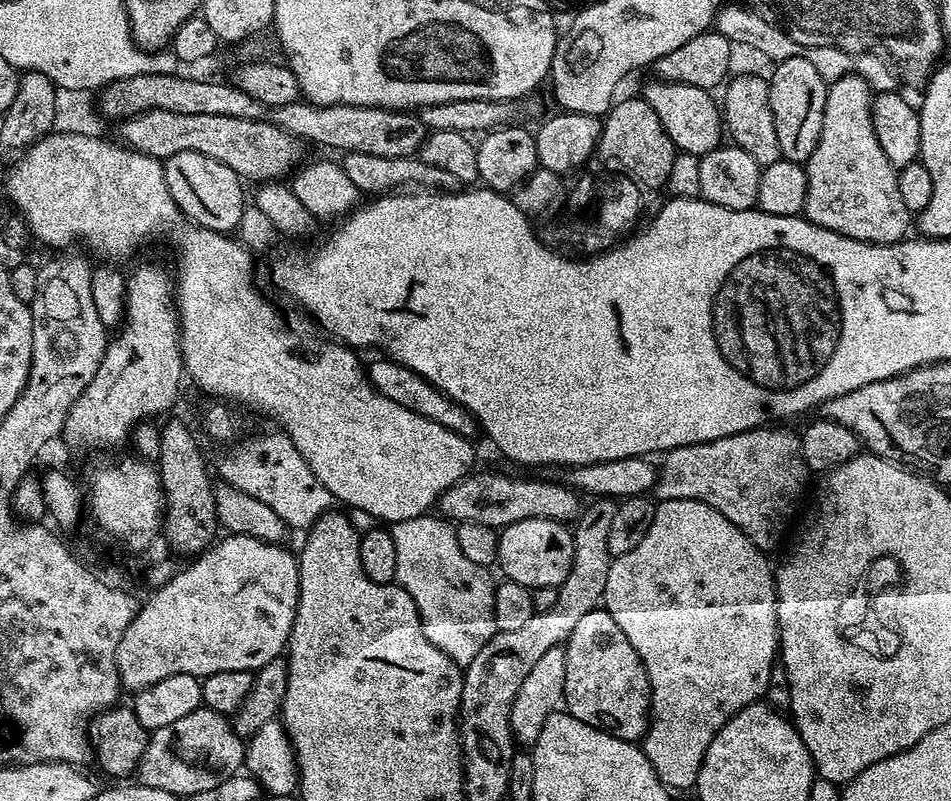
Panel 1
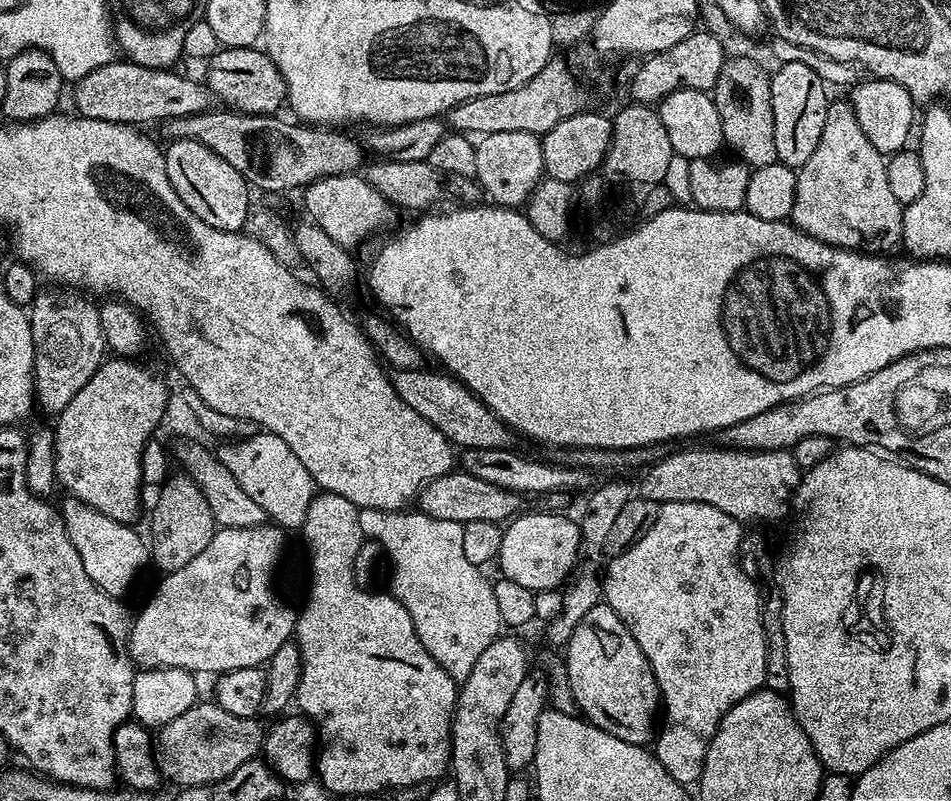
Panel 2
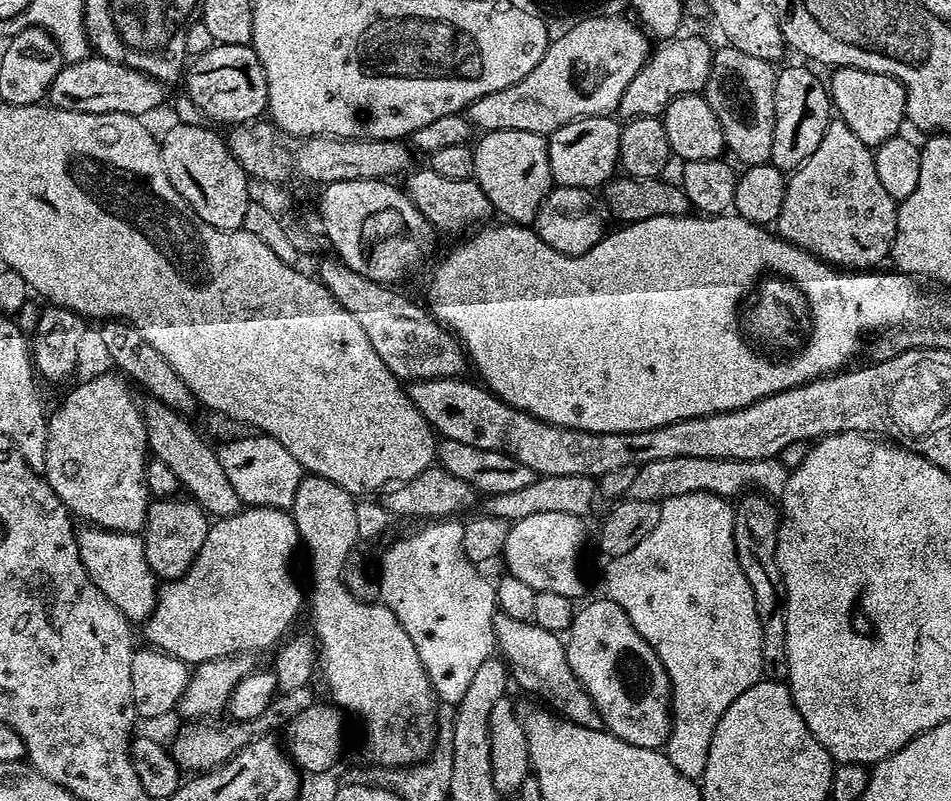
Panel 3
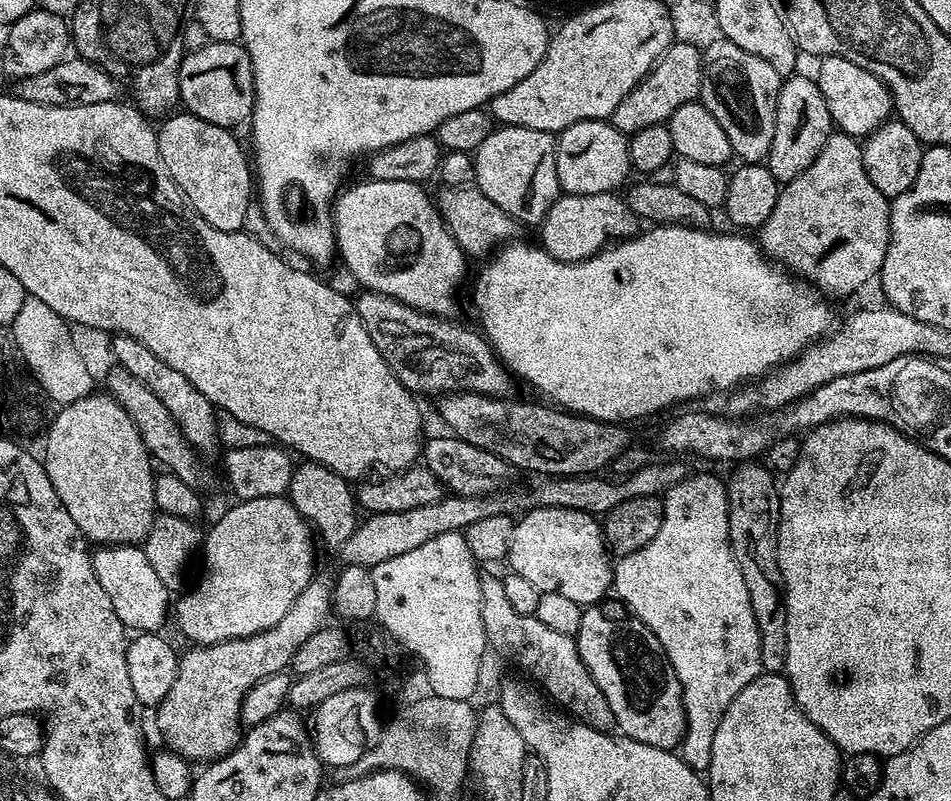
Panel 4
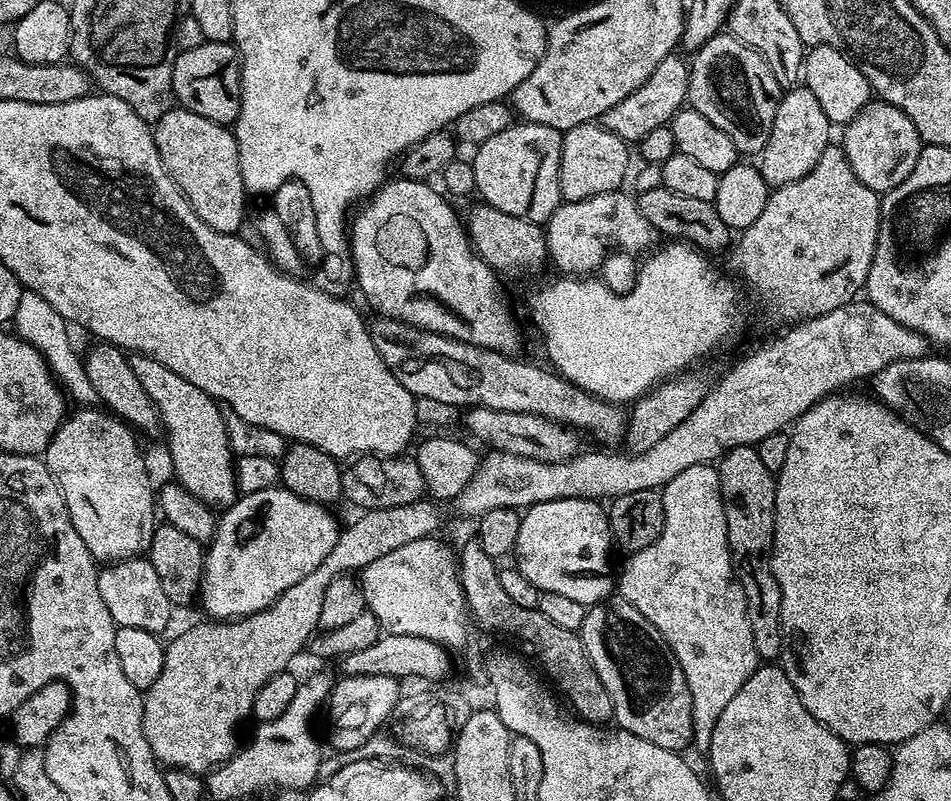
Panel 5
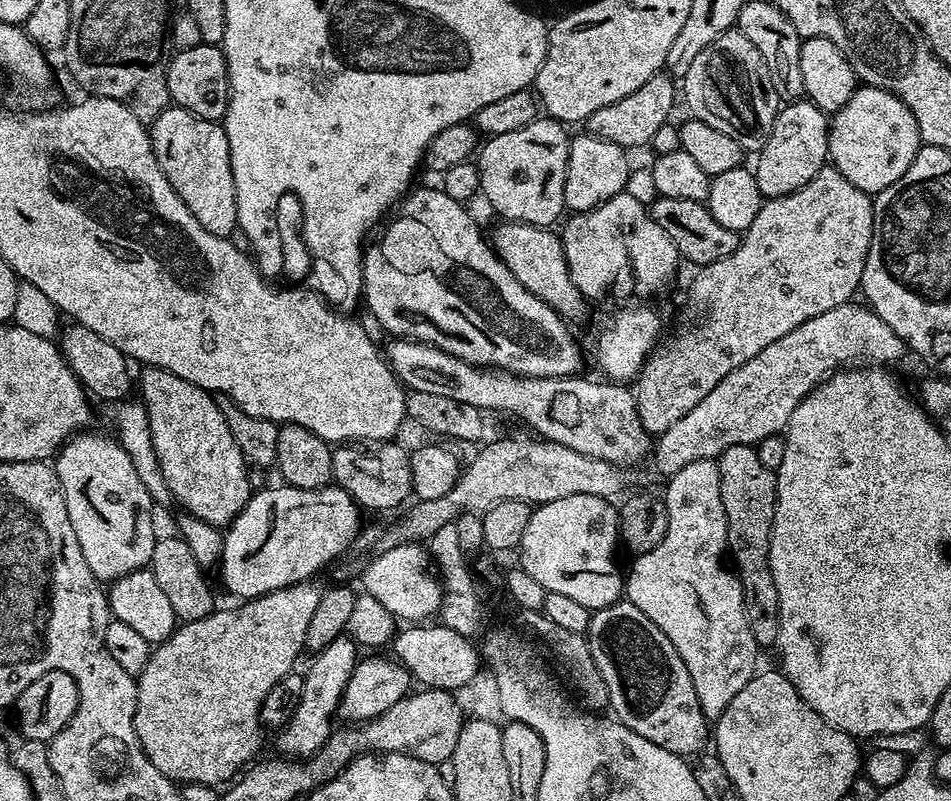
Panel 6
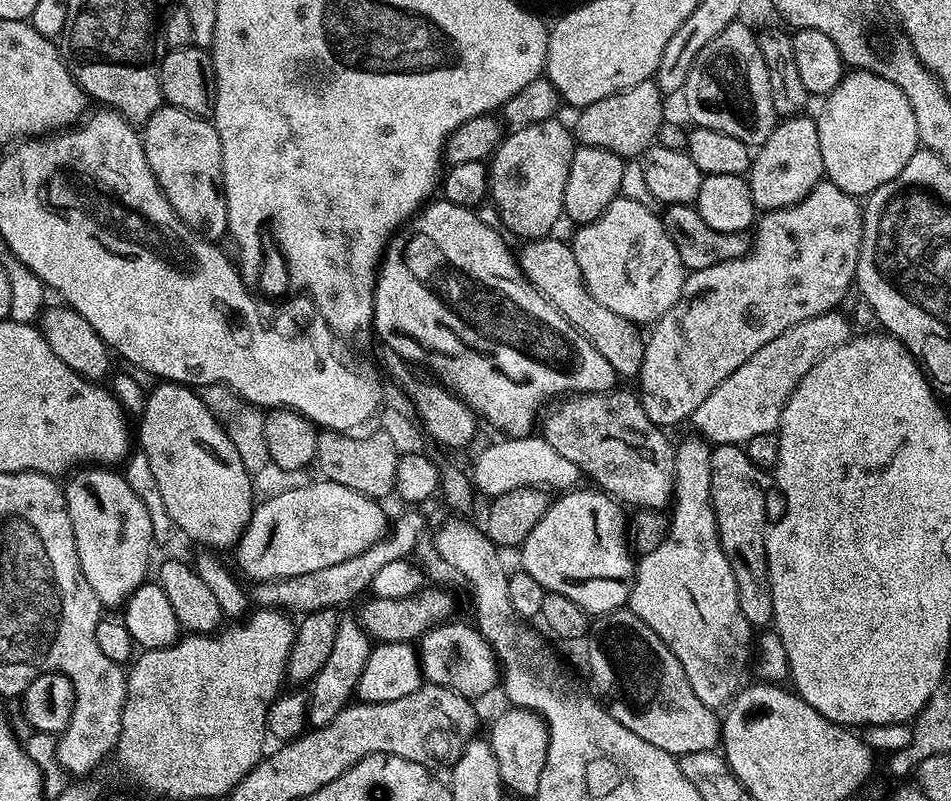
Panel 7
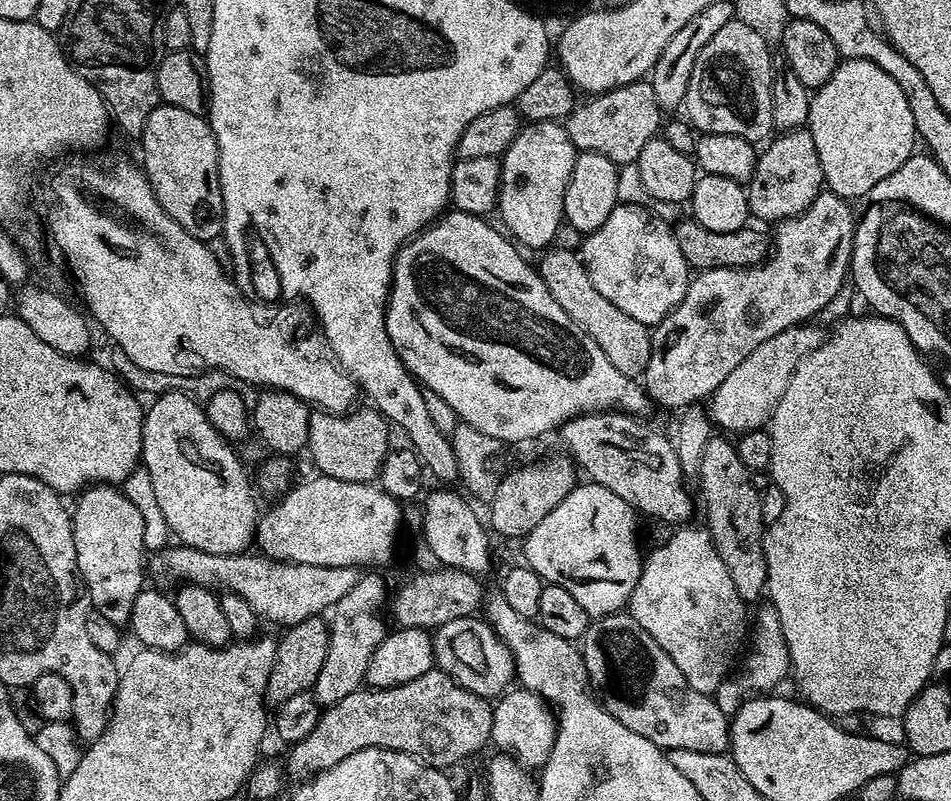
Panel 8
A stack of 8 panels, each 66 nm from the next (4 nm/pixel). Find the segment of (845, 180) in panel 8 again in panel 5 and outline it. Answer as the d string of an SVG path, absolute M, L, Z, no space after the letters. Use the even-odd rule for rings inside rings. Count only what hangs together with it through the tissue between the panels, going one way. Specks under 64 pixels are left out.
M869 102L855 118L843 125L842 132L842 147L858 182L883 194L894 190L894 186L902 186L902 182L910 178L910 170L914 170L920 157L922 141L918 130L914 130L914 122L910 122L898 106Z

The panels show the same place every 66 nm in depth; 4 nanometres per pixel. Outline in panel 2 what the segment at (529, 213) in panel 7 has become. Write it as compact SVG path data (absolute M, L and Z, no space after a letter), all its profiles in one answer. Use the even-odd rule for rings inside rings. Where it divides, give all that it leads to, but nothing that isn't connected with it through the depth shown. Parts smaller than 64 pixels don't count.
M522 130L479 137L476 144L478 170L475 183L491 203L501 208L515 209L527 205L533 190L539 186L545 175L540 142L541 137L537 133Z

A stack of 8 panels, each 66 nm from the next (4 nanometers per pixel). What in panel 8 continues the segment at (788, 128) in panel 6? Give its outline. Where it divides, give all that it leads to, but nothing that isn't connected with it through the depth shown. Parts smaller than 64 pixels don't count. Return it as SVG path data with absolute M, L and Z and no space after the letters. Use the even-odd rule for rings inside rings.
M807 127L780 132L763 145L756 158L754 174L746 182L748 210L760 220L779 222L802 214L818 198L825 187L822 162L818 162L818 150L814 150L814 138Z

